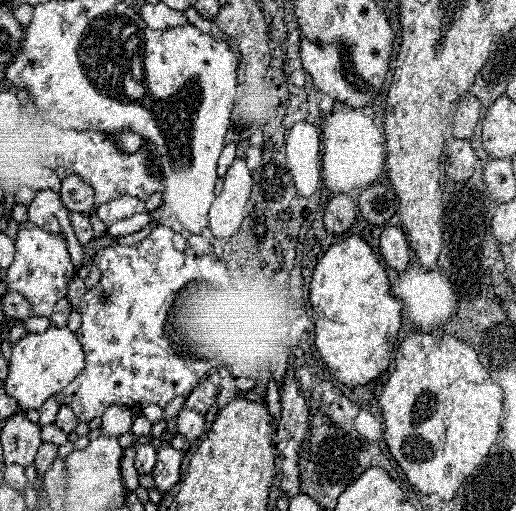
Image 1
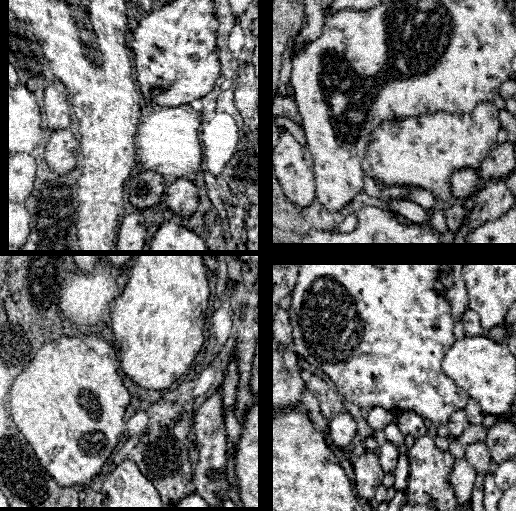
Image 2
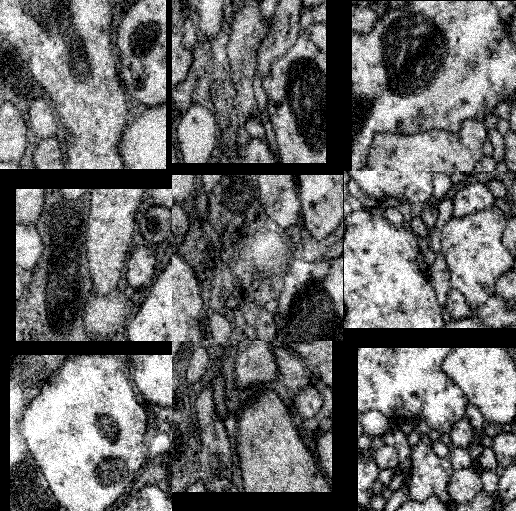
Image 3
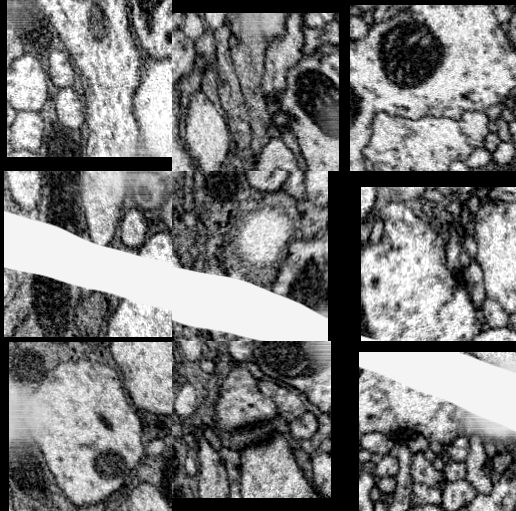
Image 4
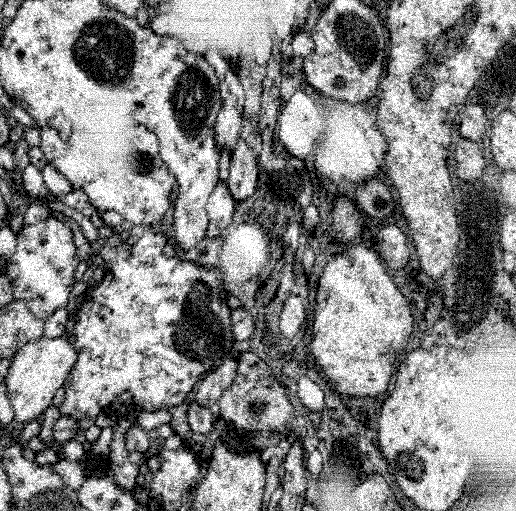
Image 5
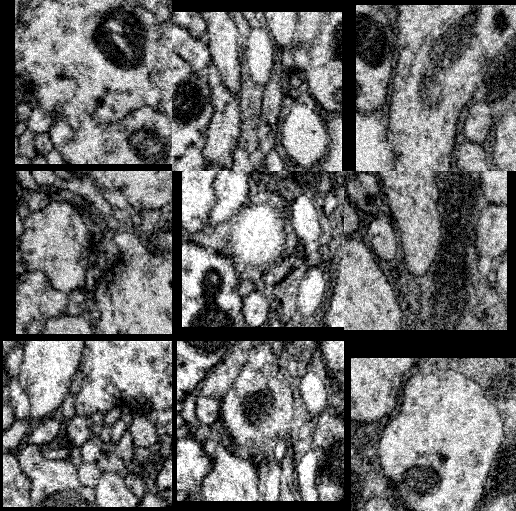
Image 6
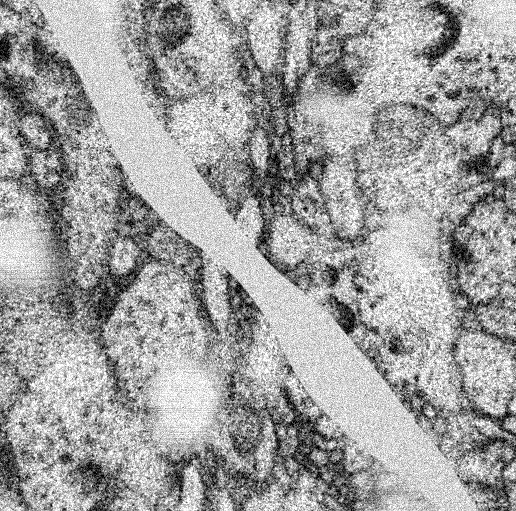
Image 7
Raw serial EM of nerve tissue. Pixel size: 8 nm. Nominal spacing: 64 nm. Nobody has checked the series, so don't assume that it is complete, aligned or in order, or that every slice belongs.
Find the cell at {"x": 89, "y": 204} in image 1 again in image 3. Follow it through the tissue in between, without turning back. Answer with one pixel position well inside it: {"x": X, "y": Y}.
{"x": 442, "y": 184}

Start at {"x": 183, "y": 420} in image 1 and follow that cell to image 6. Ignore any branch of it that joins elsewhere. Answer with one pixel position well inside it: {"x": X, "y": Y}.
{"x": 207, "y": 410}

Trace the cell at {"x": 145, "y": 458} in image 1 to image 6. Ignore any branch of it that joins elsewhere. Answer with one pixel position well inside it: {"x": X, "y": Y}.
{"x": 143, "y": 433}

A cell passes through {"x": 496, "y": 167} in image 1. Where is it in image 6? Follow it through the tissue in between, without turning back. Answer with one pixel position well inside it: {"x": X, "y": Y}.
{"x": 498, "y": 185}

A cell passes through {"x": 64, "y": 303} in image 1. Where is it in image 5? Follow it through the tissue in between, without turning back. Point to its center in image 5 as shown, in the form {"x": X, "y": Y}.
{"x": 54, "y": 327}

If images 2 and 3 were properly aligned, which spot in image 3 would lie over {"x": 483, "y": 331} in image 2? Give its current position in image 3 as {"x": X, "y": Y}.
{"x": 468, "y": 311}

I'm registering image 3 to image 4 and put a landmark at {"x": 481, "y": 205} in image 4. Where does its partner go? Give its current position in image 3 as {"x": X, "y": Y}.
{"x": 450, "y": 213}

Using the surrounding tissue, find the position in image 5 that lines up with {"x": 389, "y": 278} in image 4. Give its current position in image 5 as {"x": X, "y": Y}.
{"x": 159, "y": 281}

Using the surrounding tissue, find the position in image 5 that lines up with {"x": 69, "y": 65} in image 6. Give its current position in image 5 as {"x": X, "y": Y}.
{"x": 51, "y": 80}

